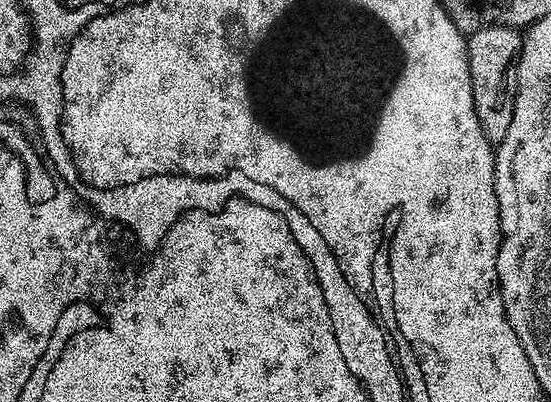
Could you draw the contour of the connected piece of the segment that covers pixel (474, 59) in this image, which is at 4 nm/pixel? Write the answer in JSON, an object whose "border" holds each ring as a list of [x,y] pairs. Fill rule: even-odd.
{"border":[[[490,24],[487,28],[473,32],[467,37],[468,66],[470,68],[470,86],[474,94],[474,110],[478,114],[478,122],[486,134],[486,138],[495,146],[506,138],[506,130],[510,130],[510,118],[514,118],[514,96],[510,91],[510,73],[520,54],[522,32],[519,28],[510,28],[506,24]]]}

